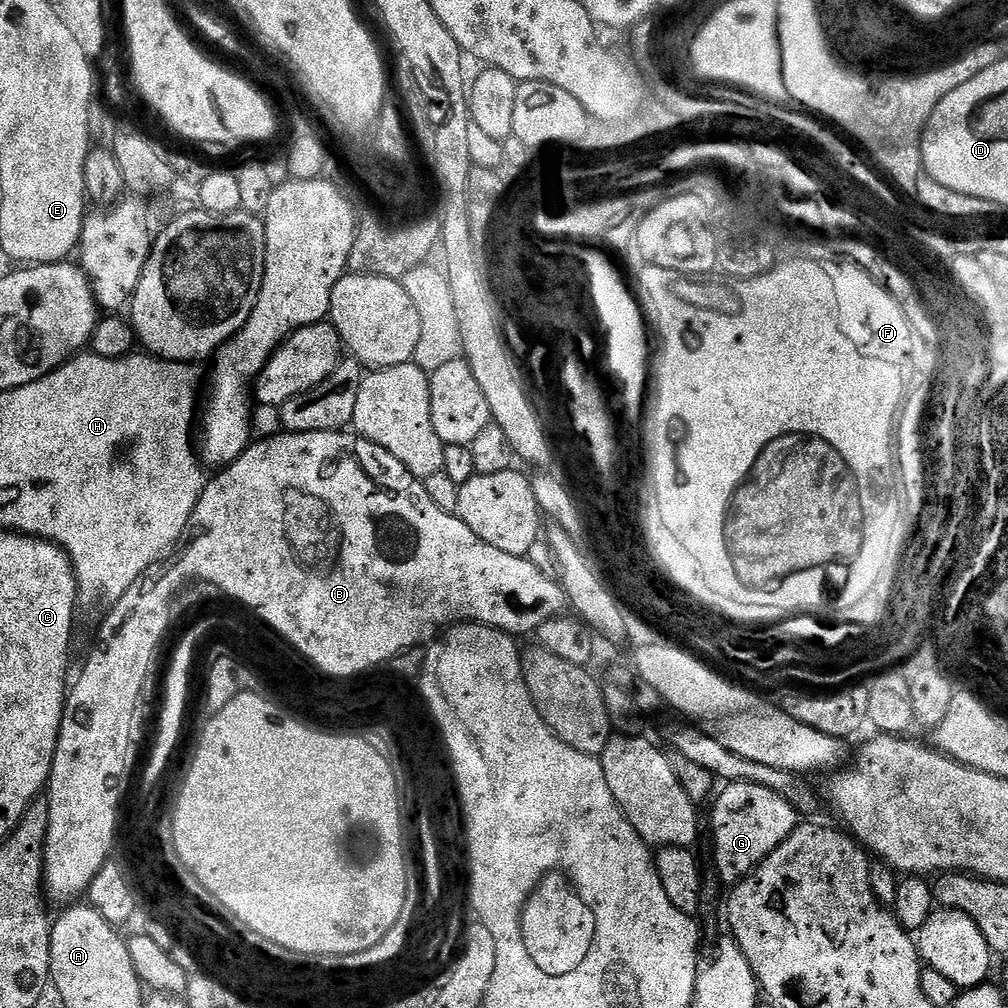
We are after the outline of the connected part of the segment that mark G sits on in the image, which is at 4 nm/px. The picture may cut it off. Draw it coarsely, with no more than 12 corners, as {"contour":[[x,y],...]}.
{"contour":[[725,783],[711,808],[712,856],[728,886],[798,826],[786,798]]}

